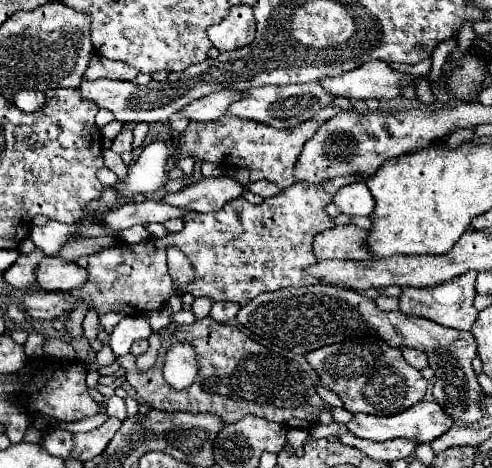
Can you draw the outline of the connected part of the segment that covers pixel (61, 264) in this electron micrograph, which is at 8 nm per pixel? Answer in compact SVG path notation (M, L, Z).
M45 257L37 267L37 281L45 291L73 291L87 283L87 271L61 257Z

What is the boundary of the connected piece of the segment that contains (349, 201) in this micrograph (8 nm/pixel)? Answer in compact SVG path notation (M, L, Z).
M357 181L351 185L345 185L337 191L333 197L333 203L347 215L371 215L375 211L375 199L371 191L367 189L365 181Z

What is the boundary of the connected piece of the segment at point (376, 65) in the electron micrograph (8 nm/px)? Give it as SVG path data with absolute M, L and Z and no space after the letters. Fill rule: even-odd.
M369 61L367 65L341 73L339 77L323 77L319 85L331 95L367 101L397 97L407 81L415 83L415 77L393 71L385 61Z

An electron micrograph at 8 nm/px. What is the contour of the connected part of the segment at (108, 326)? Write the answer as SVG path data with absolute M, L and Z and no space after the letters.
M108 312L104 315L99 316L100 325L107 331L107 333L111 334L111 331L114 327L123 319L125 318L124 313L114 313Z

